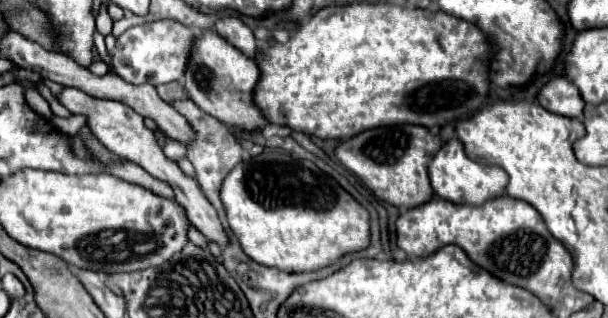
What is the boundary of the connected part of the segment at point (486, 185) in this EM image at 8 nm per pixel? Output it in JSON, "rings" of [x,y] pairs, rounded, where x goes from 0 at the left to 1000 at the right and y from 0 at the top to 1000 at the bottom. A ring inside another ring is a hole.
{"rings":[[[740,437],[730,450],[730,462],[714,487],[707,506],[707,569],[714,588],[714,607],[734,632],[743,638],[770,638],[770,645],[793,645],[806,626],[826,619],[829,594],[836,582],[836,550],[829,531],[813,519],[789,519],[766,494],[763,456],[753,450],[753,437]]]}

